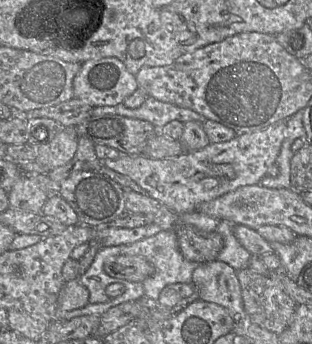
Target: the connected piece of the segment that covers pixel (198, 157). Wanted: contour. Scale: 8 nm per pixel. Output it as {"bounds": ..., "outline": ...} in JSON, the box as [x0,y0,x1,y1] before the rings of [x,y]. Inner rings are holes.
{"bounds":[102,121,286,215],"outline":[[[278,121],[263,130],[239,134],[225,142],[209,143],[200,150],[183,152],[172,158],[152,159],[140,153],[121,154],[116,159],[102,160],[102,164],[128,176],[148,196],[181,215],[239,187],[259,184],[268,168],[276,163],[286,129],[285,121]]]}

